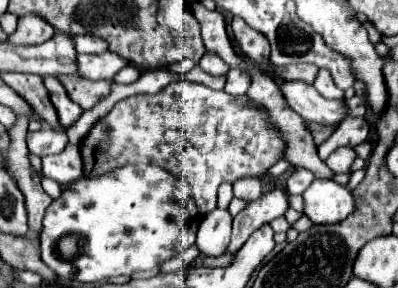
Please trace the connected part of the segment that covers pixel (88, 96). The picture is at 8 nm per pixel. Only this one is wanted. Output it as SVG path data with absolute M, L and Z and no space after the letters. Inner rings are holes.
M62 75L60 83L64 85L68 97L82 109L94 107L110 91L110 81L88 81L76 75Z

